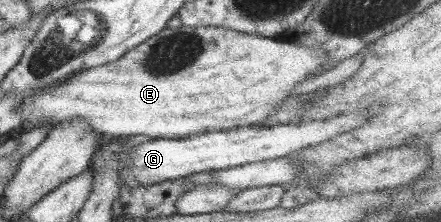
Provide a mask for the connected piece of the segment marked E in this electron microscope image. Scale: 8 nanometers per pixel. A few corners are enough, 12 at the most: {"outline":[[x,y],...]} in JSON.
{"outline":[[163,27],[34,92],[23,129],[106,138],[260,124],[323,66],[226,27]]}

